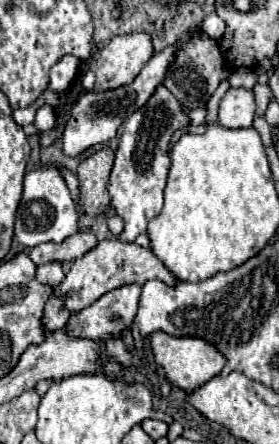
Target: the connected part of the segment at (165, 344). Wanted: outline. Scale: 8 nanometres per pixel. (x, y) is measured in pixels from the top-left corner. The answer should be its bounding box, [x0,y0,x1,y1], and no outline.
[150,332,226,392]

